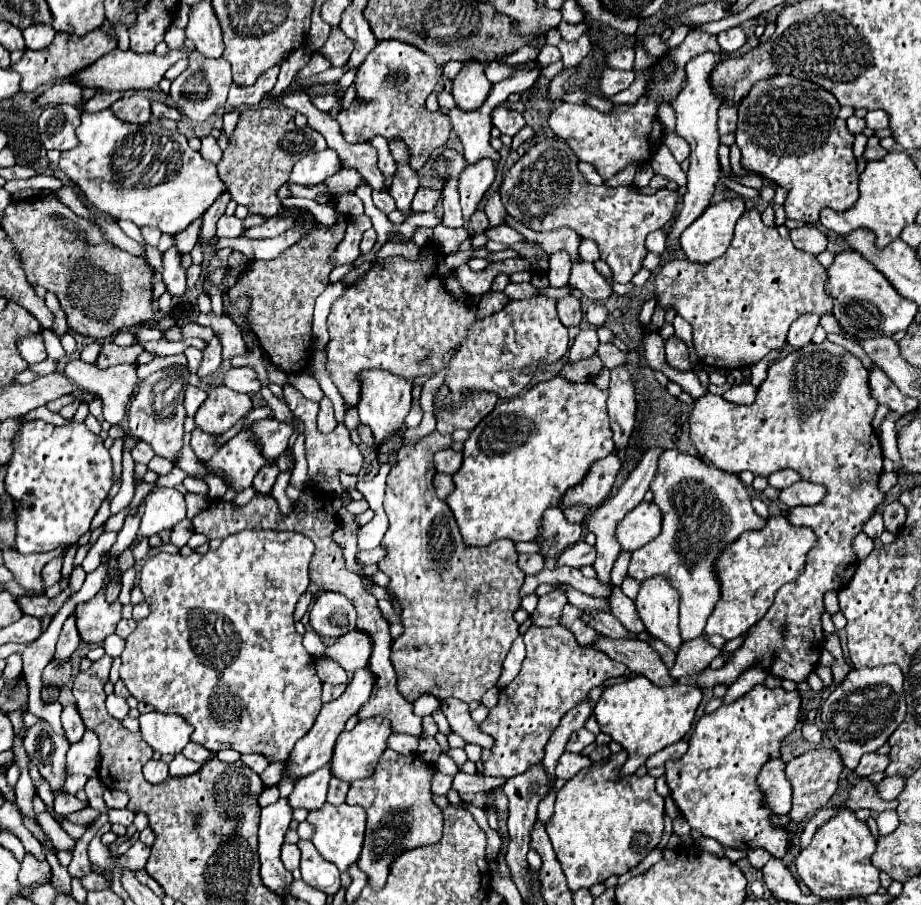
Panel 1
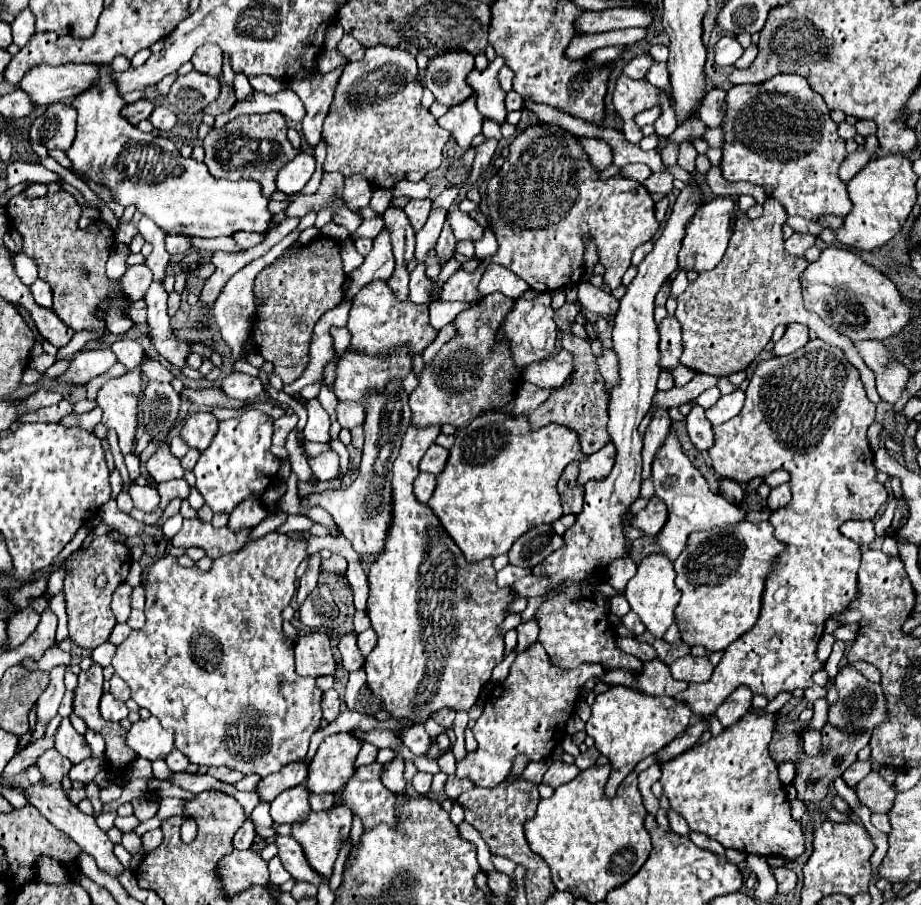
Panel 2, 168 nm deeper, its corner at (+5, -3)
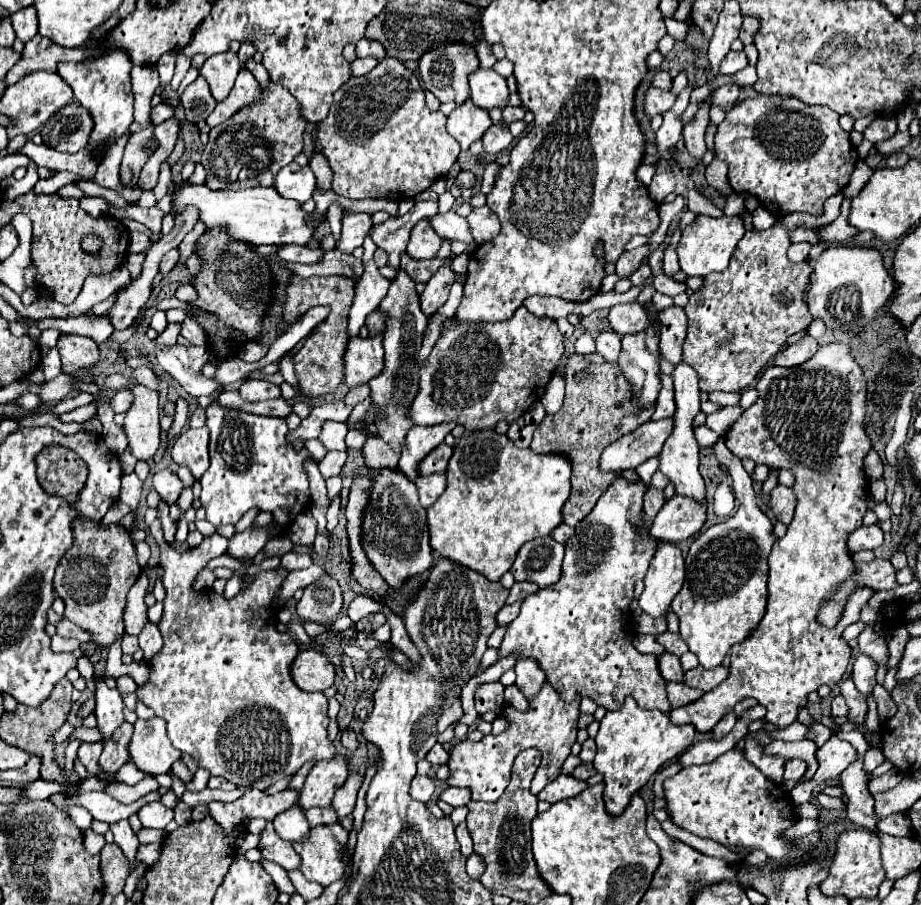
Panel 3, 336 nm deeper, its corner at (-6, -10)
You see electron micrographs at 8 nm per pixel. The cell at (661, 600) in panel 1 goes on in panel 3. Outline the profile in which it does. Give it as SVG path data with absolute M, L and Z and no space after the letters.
M657 540L657 550L649 562L645 590L639 598L643 612L651 618L665 616L671 600L683 586L685 562L681 550L665 540Z

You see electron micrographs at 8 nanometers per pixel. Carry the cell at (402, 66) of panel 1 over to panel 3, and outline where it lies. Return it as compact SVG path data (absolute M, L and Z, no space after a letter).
M383 58L369 74L347 80L331 104L329 116L319 124L313 142L313 152L327 158L333 170L331 190L337 196L361 198L391 198L395 202L415 198L427 190L437 178L445 176L457 162L459 144L445 128L445 114L431 112L425 106L425 92L417 76L395 58Z

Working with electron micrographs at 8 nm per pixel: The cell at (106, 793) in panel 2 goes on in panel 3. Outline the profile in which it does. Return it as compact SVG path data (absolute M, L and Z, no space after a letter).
M73 806L73 808L67 810L67 814L71 816L71 820L75 822L75 826L77 826L79 830L89 830L89 828L91 828L93 818L91 818L91 814L89 814L85 808L81 808L81 806Z

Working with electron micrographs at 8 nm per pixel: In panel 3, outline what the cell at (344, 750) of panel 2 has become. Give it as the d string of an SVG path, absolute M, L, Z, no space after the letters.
M337 756L329 762L317 762L305 780L305 786L299 790L299 808L323 808L329 806L337 788L341 788L349 774L349 760L345 756Z

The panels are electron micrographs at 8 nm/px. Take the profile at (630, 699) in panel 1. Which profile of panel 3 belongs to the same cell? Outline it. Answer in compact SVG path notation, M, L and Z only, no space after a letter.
M627 698L623 708L607 712L595 738L597 754L593 760L595 770L603 776L603 800L607 814L619 816L621 810L627 808L631 796L639 792L659 768L683 754L693 744L693 740L695 728L691 724L675 726L669 722L667 714L639 708L633 698Z

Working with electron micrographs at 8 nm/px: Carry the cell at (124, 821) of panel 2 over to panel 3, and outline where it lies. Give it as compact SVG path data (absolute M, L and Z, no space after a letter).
M142 828L137 834L138 840L140 844L151 844L157 842L157 844L161 844L161 841L165 840L165 830L156 830L156 829L148 829Z

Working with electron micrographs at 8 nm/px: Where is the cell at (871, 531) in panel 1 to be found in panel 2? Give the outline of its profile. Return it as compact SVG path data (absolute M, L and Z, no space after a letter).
M846 521L840 527L840 531L842 531L842 535L846 535L848 539L852 539L858 545L870 545L876 537L872 521Z

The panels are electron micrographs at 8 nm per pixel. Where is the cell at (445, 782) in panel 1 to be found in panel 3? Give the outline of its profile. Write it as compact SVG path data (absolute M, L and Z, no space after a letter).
M415 776L411 782L411 796L419 802L427 802L431 798L431 794L435 792L435 784L429 776Z

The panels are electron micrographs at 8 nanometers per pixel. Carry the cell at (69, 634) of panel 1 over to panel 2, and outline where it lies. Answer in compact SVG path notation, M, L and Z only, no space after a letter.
M56 665L54 669L50 669L50 683L38 699L38 721L36 721L36 729L34 729L34 741L44 735L44 725L56 715L56 711L60 707L60 701L66 691L64 673L66 673L66 665Z

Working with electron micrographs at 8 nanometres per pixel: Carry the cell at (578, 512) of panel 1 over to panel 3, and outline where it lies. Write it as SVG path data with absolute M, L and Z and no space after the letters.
M597 352L587 356L573 354L569 356L565 368L567 372L563 408L553 416L543 418L543 422L537 426L533 434L531 450L535 450L537 454L563 454L571 462L571 496L563 506L563 522L575 526L593 510L597 498L601 498L601 494L615 478L623 476L629 482L639 482L635 470L599 470L599 458L611 442L635 430L639 424L651 420L655 406L651 406L651 410L635 410L635 406L631 406L631 384L627 382L627 378L623 378L623 372L619 370L617 362L607 362Z

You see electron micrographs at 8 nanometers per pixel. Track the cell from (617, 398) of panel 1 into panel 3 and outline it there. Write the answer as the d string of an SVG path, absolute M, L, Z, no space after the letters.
M601 332L595 338L595 346L597 346L597 352L605 356L609 362L617 362L621 352L621 336L615 332Z

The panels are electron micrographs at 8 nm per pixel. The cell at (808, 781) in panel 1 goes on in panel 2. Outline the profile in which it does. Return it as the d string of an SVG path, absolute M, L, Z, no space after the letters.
M824 725L822 727L822 743L824 743L824 751L820 755L804 755L798 765L796 765L796 779L794 779L794 787L798 791L798 801L802 801L804 805L810 803L820 803L828 797L828 787L830 787L830 779L836 779L842 775L842 771L846 771L854 761L856 761L856 753L866 747L870 741L868 733L862 735L848 735L846 731L838 731L832 725Z

